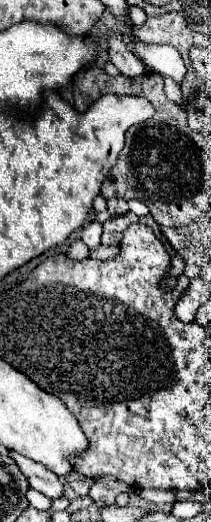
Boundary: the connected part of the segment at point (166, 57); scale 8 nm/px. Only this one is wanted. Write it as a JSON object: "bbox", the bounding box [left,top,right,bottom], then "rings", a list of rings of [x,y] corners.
{"bbox":[132,38,186,86],"rings":[[[132,38],[132,46],[136,50],[136,54],[144,60],[144,64],[148,64],[150,68],[154,68],[158,74],[172,78],[178,86],[184,84],[184,76],[186,76],[186,66],[182,62],[180,52],[174,46],[156,46],[156,44],[142,44],[136,38]]]}

